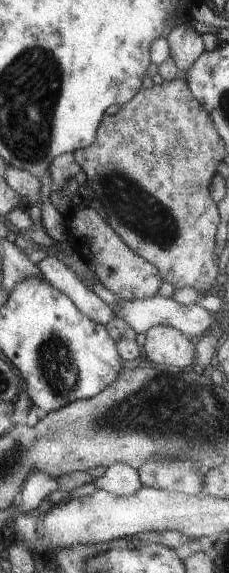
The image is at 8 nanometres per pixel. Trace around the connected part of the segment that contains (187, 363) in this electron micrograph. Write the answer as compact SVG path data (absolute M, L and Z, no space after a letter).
M166 325L149 328L143 357L163 366L182 370L193 367L196 346L183 332Z

